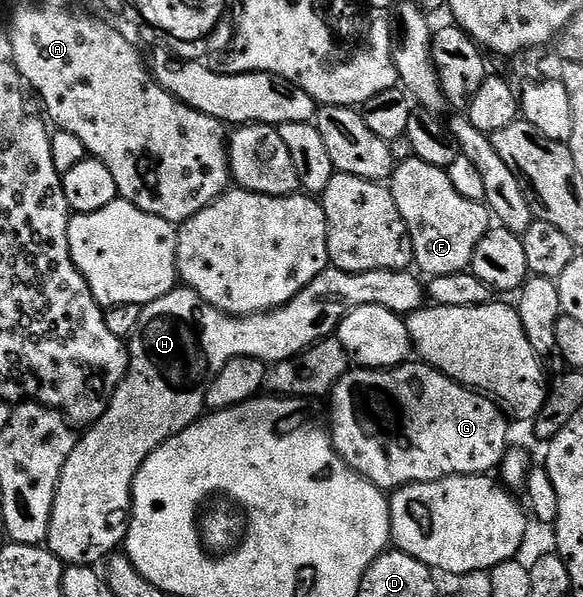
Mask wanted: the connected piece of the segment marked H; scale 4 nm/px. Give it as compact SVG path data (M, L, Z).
M327 267L320 275L316 275L316 279L312 279L310 285L304 287L304 291L300 291L300 295L296 295L296 299L292 299L287 305L282 305L278 309L269 309L267 313L251 313L249 317L236 317L229 313L223 313L216 306L206 302L196 291L185 287L176 287L168 295L151 301L149 305L143 308L142 328L138 330L136 336L133 338L132 344L129 346L130 366L124 375L124 379L118 384L114 394L111 395L104 415L100 415L100 419L83 432L86 433L83 437L81 434L75 440L72 455L68 455L68 463L64 463L64 471L60 471L60 483L56 487L56 503L52 503L52 523L48 527L48 535L45 539L45 544L48 546L50 552L55 553L62 560L63 566L88 565L94 567L99 563L105 562L125 542L126 533L130 529L130 514L134 511L134 480L140 471L140 467L144 463L144 459L148 459L148 455L152 455L152 451L156 451L156 447L160 447L167 439L175 437L177 433L184 431L189 425L194 424L199 417L203 416L204 410L206 409L206 389L212 383L212 379L216 379L216 375L220 375L220 371L224 371L224 363L228 363L234 357L255 357L267 363L292 359L296 354L305 351L305 349L311 349L318 341L325 341L327 337L331 336L337 330L338 324L356 307L379 305L380 307L388 307L388 311L392 311L393 313L403 315L412 314L417 309L423 308L424 305L423 282L421 285L412 274L413 272L405 269L345 273L339 269Z

